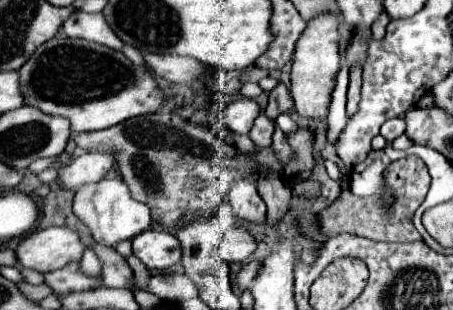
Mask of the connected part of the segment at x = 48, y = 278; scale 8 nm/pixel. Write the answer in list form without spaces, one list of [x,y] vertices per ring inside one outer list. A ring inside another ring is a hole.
[[[68,264],[62,270],[54,270],[54,272],[44,272],[44,284],[52,288],[52,292],[60,292],[60,294],[68,294],[68,292],[80,292],[80,290],[88,290],[88,288],[98,288],[102,282],[90,276],[84,276],[78,268],[78,264]]]

